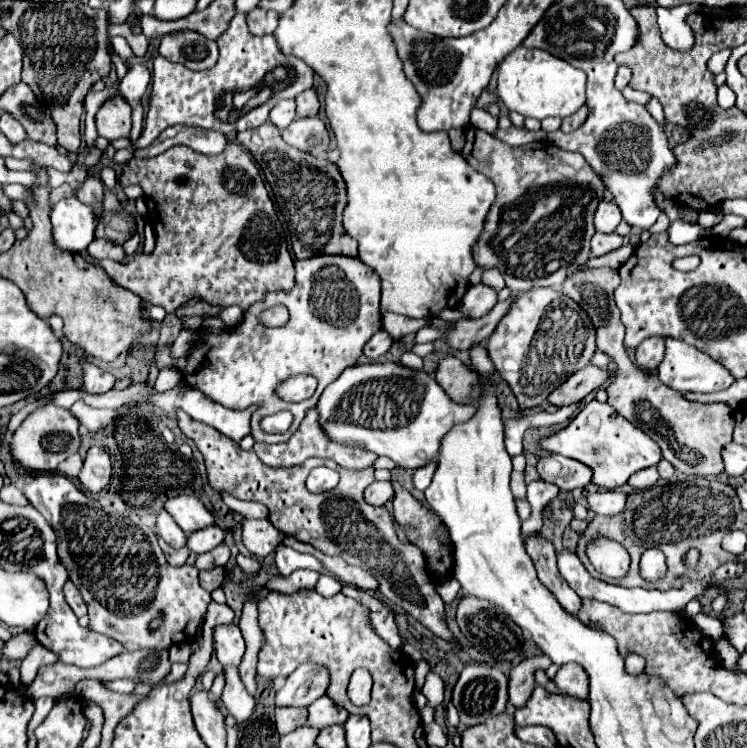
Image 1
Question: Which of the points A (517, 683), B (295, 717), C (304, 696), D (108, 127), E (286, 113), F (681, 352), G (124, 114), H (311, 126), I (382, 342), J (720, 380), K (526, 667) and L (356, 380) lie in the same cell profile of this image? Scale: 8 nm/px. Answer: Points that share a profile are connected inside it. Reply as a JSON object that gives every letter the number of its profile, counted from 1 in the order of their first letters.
{"A":1,"B":2,"C":3,"D":4,"E":5,"F":6,"G":4,"H":7,"I":8,"J":6,"K":1,"L":9}

